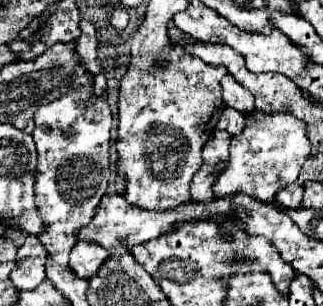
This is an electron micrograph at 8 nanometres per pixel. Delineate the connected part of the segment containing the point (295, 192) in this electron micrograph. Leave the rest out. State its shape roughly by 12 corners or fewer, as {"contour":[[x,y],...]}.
{"contour":[[287,185],[275,197],[283,209],[299,209],[303,187]]}

